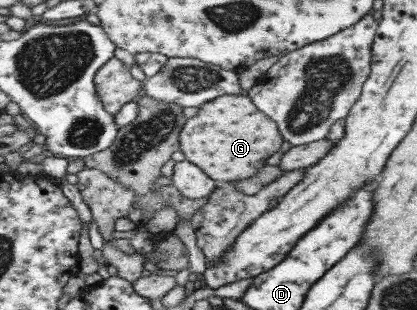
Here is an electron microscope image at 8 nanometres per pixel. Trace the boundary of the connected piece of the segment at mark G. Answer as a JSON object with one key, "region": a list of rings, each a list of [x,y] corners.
{"region":[[[246,94],[219,96],[218,99],[203,104],[198,110],[198,114],[192,117],[183,128],[180,135],[180,151],[188,161],[199,165],[199,168],[202,168],[217,184],[237,183],[254,178],[267,166],[267,158],[275,155],[285,144],[278,125],[271,117],[261,112],[258,105]]]}

